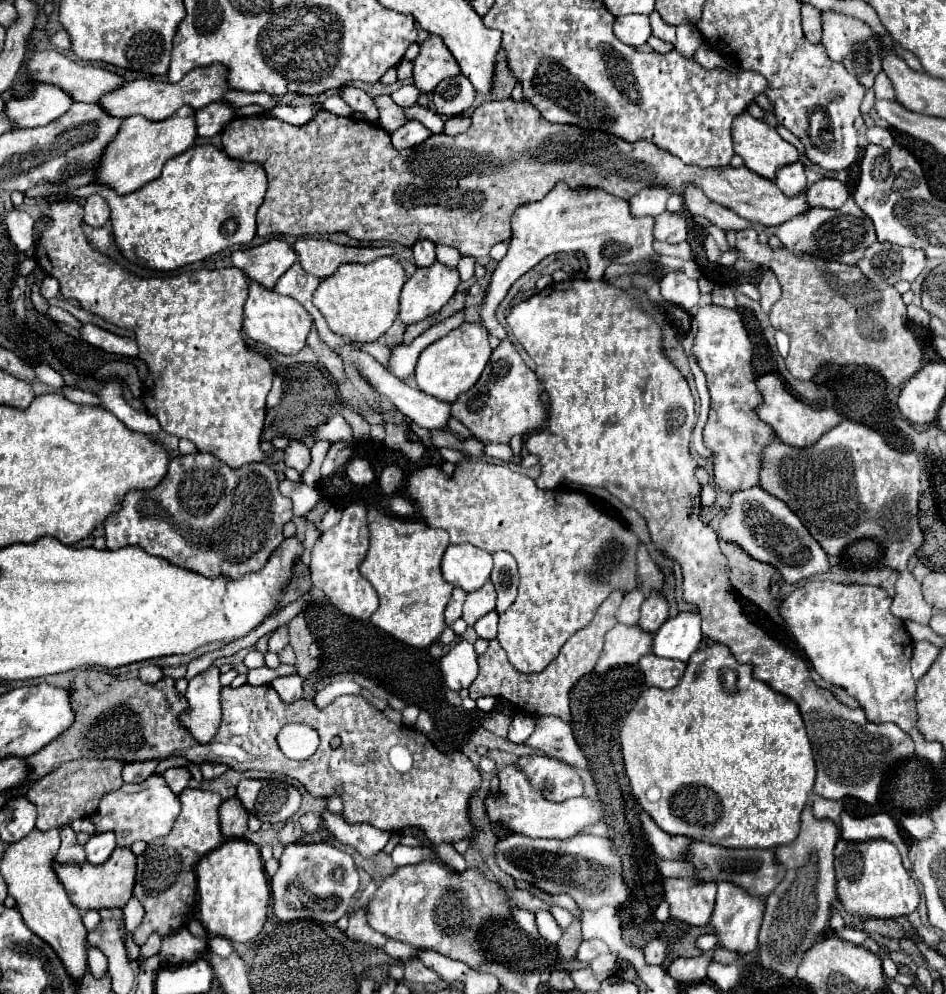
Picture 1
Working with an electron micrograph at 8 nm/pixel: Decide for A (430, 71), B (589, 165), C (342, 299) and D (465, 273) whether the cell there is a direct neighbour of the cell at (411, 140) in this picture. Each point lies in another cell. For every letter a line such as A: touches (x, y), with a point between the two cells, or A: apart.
A: apart
B: touches (405, 148)
C: apart
D: apart

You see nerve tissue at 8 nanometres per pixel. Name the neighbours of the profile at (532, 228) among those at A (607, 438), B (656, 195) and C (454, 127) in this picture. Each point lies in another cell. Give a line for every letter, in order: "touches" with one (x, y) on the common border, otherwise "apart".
A: touches (594, 279)
B: touches (637, 216)
C: apart

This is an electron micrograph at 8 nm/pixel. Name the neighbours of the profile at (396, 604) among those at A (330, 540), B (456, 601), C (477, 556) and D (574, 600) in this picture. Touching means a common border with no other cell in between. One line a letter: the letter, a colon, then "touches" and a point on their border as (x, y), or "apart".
A: touches (361, 561)
B: touches (446, 605)
C: touches (440, 567)
D: touches (438, 527)

